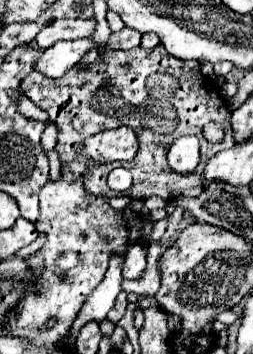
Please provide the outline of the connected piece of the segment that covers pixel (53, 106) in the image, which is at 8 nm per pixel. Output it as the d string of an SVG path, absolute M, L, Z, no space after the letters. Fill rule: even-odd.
M158 45L152 51L142 49L142 47L134 47L130 51L106 51L90 67L72 69L72 71L76 71L76 75L86 75L84 77L86 83L82 83L82 85L62 85L60 79L50 79L46 75L38 73L38 71L32 71L20 83L20 89L32 103L36 103L44 111L48 111L50 119L58 127L58 147L56 147L56 151L58 151L58 157L60 157L62 165L68 165L70 161L76 159L78 151L82 151L84 141L90 137L90 133L96 133L96 131L102 131L102 129L108 129L108 127L120 127L120 125L128 125L136 131L136 137L138 137L138 143L140 143L136 159L122 163L132 173L134 183L122 195L130 195L130 197L136 197L136 199L148 199L152 195L158 195L166 201L172 201L180 195L192 197L192 195L200 193L202 169L204 169L204 163L208 163L208 157L212 157L214 153L234 145L234 131L232 131L232 125L230 125L230 119L228 119L230 109L228 109L224 97L220 95L218 87L214 85L214 81L210 81L208 77L204 77L200 73L200 63L188 63L188 61L172 57L172 55L166 53L164 45ZM102 79L110 79L110 85L104 87L104 89L100 85ZM210 121L220 123L224 127L224 139L220 143L208 143L204 139L202 127ZM182 135L196 135L202 143L202 167L198 167L198 171L194 171L190 177L182 177L182 175L174 173L170 169L168 157L166 157L170 145Z

